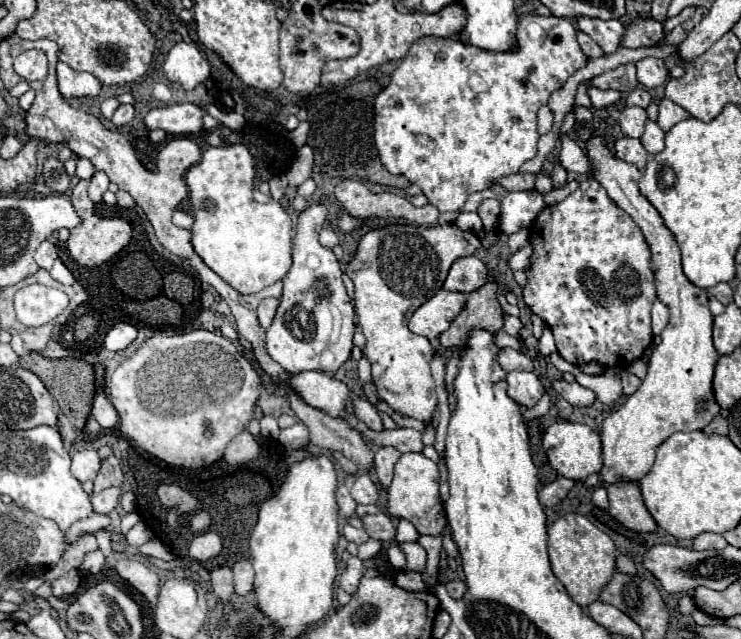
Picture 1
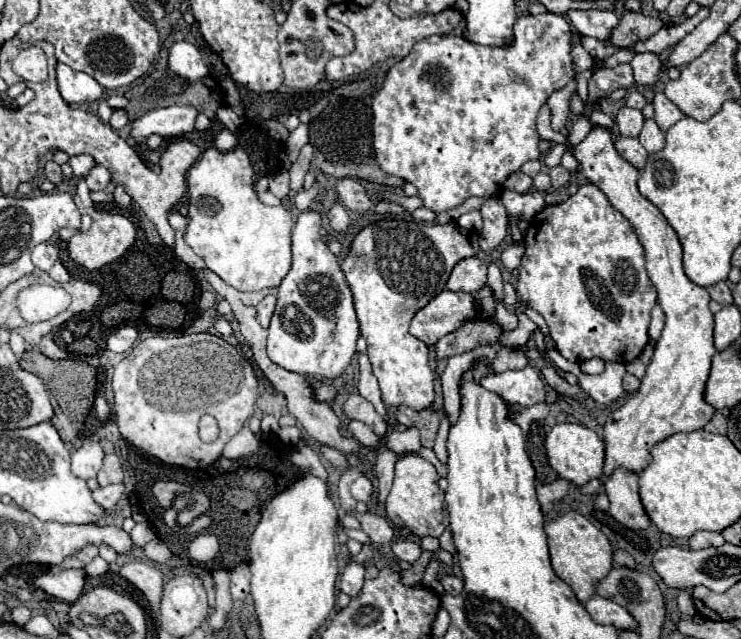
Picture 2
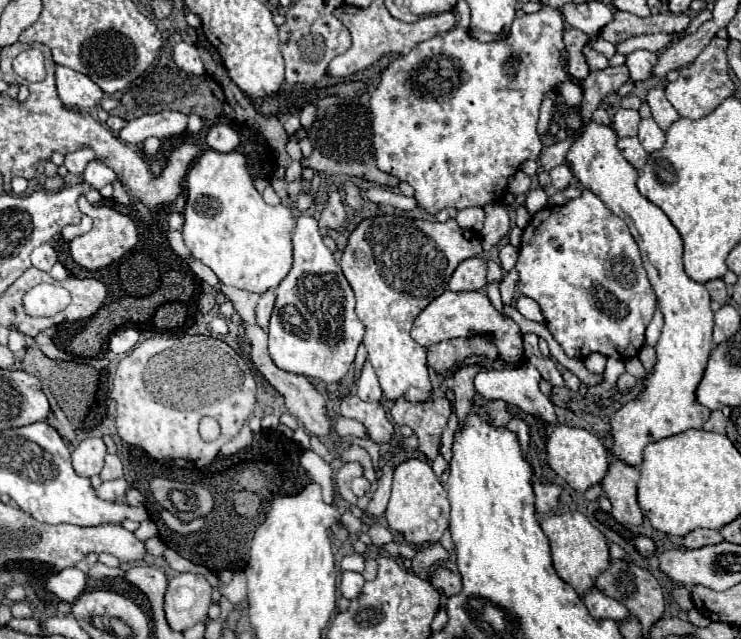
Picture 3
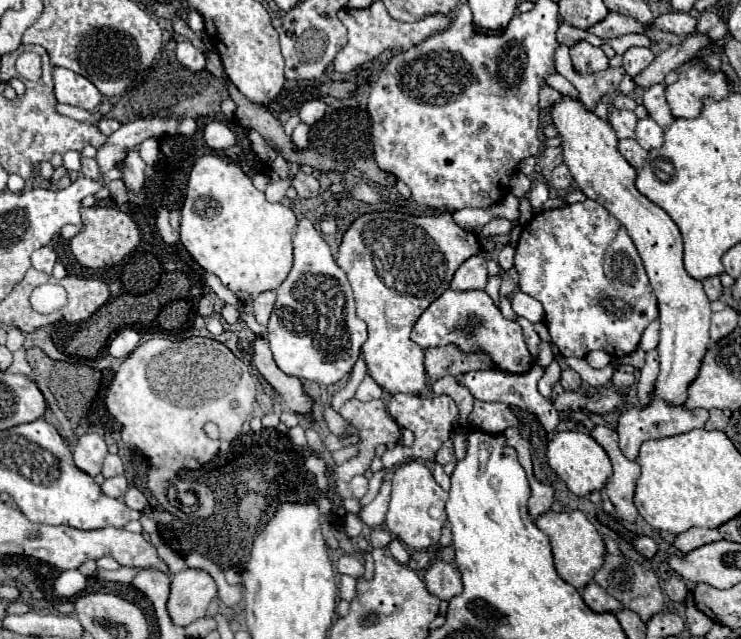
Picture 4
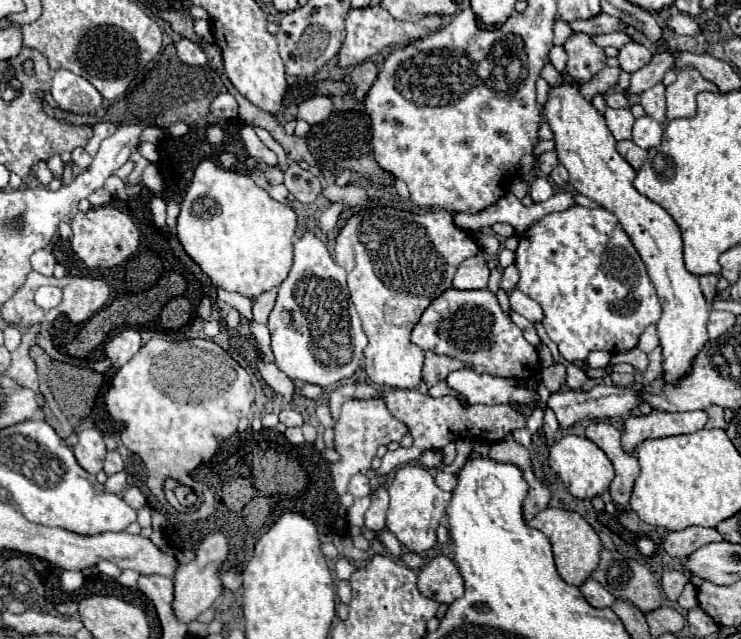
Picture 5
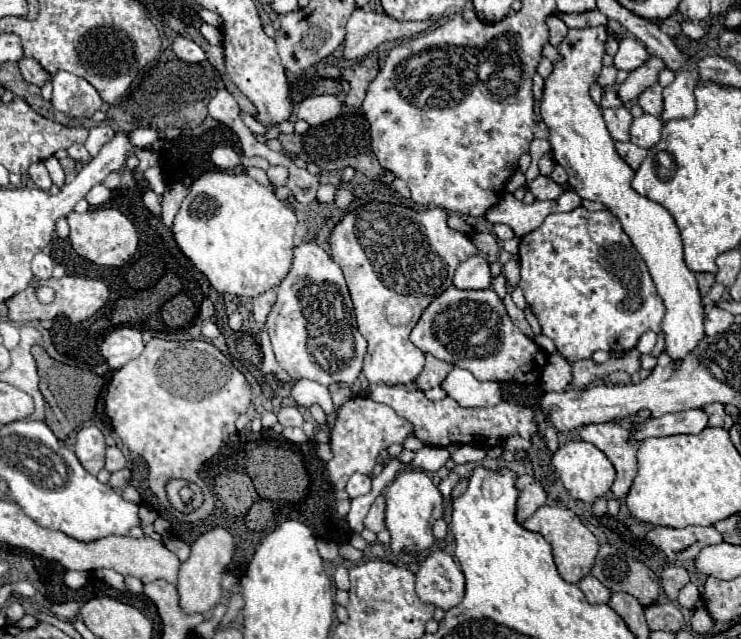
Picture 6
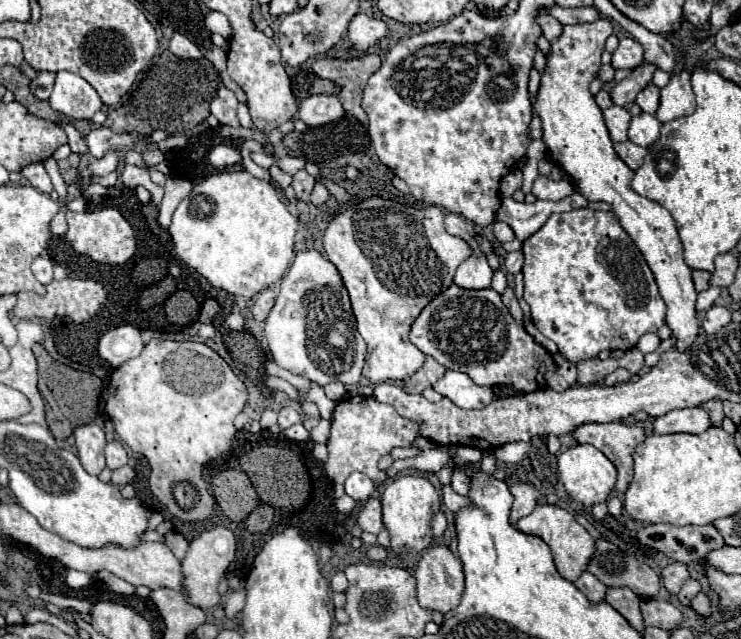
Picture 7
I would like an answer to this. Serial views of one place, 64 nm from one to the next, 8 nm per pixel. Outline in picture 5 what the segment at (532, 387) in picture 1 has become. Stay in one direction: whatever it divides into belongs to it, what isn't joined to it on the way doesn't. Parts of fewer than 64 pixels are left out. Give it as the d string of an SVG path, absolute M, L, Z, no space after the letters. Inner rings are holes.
M470 368L452 372L446 378L446 382L458 394L458 400L466 406L474 406L474 404L494 406L494 404L508 404L508 402L536 404L538 402L538 394L528 388L516 386L516 380L482 376ZM546 408L546 416L544 416L544 426L542 426L542 430L544 430L544 436L546 436L548 446L554 446L554 442L556 442L556 432L558 432L558 422L556 422L554 412L550 412L548 408Z

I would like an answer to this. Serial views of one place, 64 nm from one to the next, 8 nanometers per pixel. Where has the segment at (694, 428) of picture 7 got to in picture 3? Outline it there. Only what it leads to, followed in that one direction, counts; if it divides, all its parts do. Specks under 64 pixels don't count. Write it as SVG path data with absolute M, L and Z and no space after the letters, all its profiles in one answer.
M576 108L566 110L564 120L570 134L576 136L566 154L566 164L570 166L578 182L586 190L596 194L604 202L604 206L610 208L618 218L622 218L630 228L630 234L634 236L640 248L648 280L658 296L658 310L664 316L662 336L654 346L658 362L652 374L646 378L644 392L636 400L626 402L610 420L614 436L612 454L624 460L626 464L636 466L642 462L642 450L646 444L686 432L690 428L702 428L704 422L708 420L710 410L696 404L694 388L702 380L708 354L714 348L712 344L714 314L710 310L710 296L704 284L694 282L684 272L680 232L656 204L652 204L638 192L636 188L638 172L618 152L616 146L618 136L612 130L612 126L604 126L594 120L584 122L584 118Z

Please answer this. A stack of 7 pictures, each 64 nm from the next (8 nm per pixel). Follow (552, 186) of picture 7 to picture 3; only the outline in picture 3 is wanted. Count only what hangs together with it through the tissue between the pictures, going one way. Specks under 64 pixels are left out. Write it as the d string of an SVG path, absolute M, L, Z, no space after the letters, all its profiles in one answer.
M536 188L536 190L530 190L528 196L526 196L526 208L530 214L536 214L540 212L542 208L546 208L548 204L548 196L544 192L544 188Z

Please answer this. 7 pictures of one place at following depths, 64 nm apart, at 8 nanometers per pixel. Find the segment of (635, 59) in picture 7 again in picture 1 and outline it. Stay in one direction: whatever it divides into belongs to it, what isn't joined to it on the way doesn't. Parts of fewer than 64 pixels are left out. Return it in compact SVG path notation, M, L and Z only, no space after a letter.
M642 58L636 62L636 70L638 70L638 82L648 88L660 86L668 76L668 70L660 58Z

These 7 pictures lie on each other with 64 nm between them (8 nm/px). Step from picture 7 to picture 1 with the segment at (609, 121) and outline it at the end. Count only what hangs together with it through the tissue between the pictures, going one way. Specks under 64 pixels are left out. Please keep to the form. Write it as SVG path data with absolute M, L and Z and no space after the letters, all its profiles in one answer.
M624 108L620 112L620 128L622 128L622 134L624 136L630 136L630 138L640 138L642 132L644 132L644 124L646 124L648 116L646 116L646 110L644 108Z

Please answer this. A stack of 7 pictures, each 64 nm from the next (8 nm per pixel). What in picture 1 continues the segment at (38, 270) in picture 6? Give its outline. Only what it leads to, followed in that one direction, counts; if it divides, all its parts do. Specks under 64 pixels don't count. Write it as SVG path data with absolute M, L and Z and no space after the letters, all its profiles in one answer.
M44 240L44 242L38 246L36 254L34 254L34 262L36 262L40 268L44 268L44 270L50 270L52 264L56 262L56 258L58 258L58 250L56 250L56 246L54 246L52 242L48 242L48 240Z

